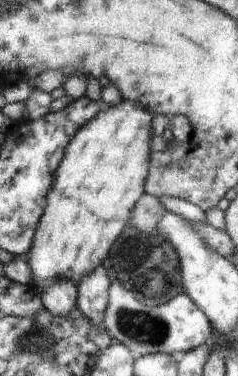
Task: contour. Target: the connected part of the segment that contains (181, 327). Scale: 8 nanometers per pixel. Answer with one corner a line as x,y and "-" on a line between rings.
112,281
107,299
105,329
114,342
130,349
135,359
154,353
178,356
194,350
212,336
211,322
185,292
171,298
167,303
152,306
140,301
135,294
128,292
125,286

